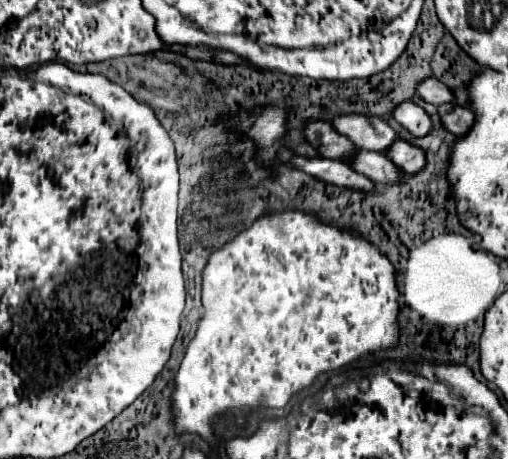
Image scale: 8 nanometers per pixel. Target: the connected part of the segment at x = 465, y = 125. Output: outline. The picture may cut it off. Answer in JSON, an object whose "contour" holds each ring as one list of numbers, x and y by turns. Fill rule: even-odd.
{"contour":[[443,104,439,106,439,116,449,132,455,136,465,136,471,130,471,124,475,124,475,114,467,106,459,104]]}

